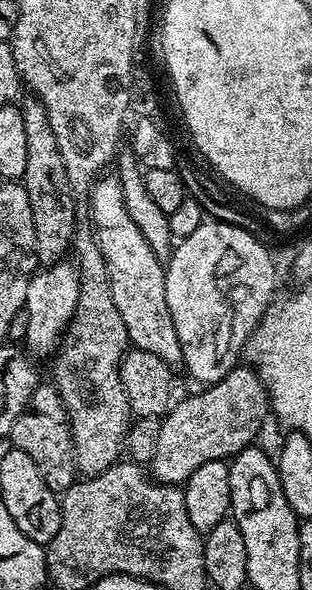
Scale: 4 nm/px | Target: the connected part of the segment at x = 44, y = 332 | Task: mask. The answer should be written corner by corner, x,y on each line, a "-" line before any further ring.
58,262
42,267
33,273
27,286
27,298
23,311
27,314
27,334
23,341
30,357
52,357
73,320
79,302
79,274
73,262

